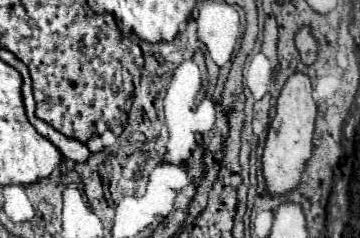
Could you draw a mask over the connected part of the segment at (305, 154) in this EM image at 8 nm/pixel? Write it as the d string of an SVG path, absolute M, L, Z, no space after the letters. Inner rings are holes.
M295 72L285 82L279 98L277 98L277 114L271 120L267 144L263 152L263 174L267 180L267 192L271 196L285 194L299 186L303 168L311 158L311 138L315 130L317 102L311 94L311 78L303 72Z

